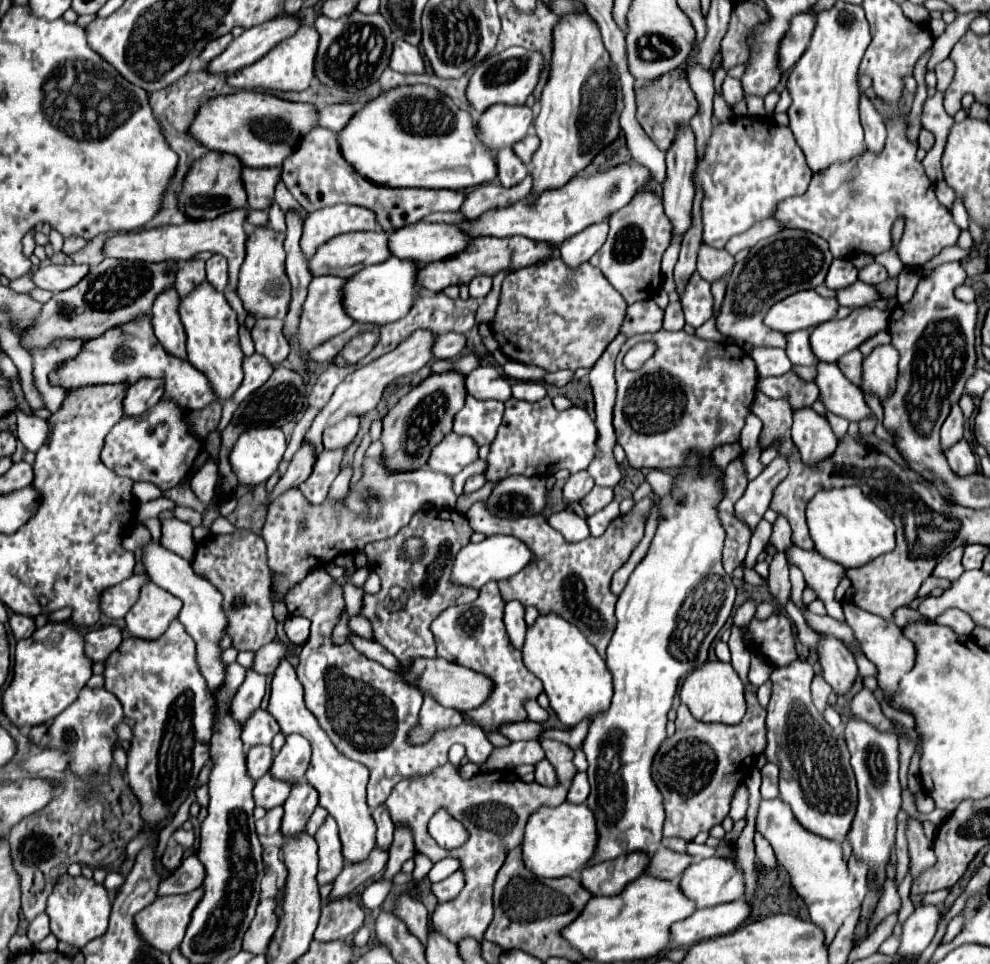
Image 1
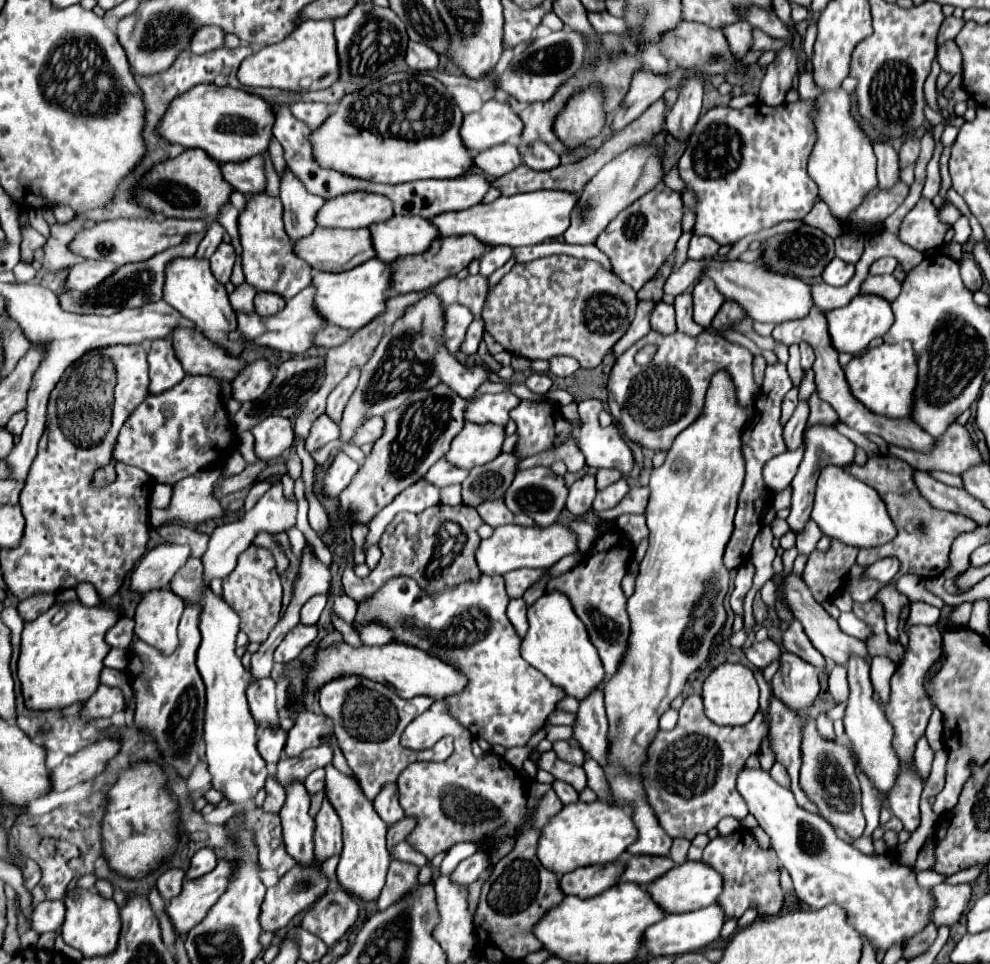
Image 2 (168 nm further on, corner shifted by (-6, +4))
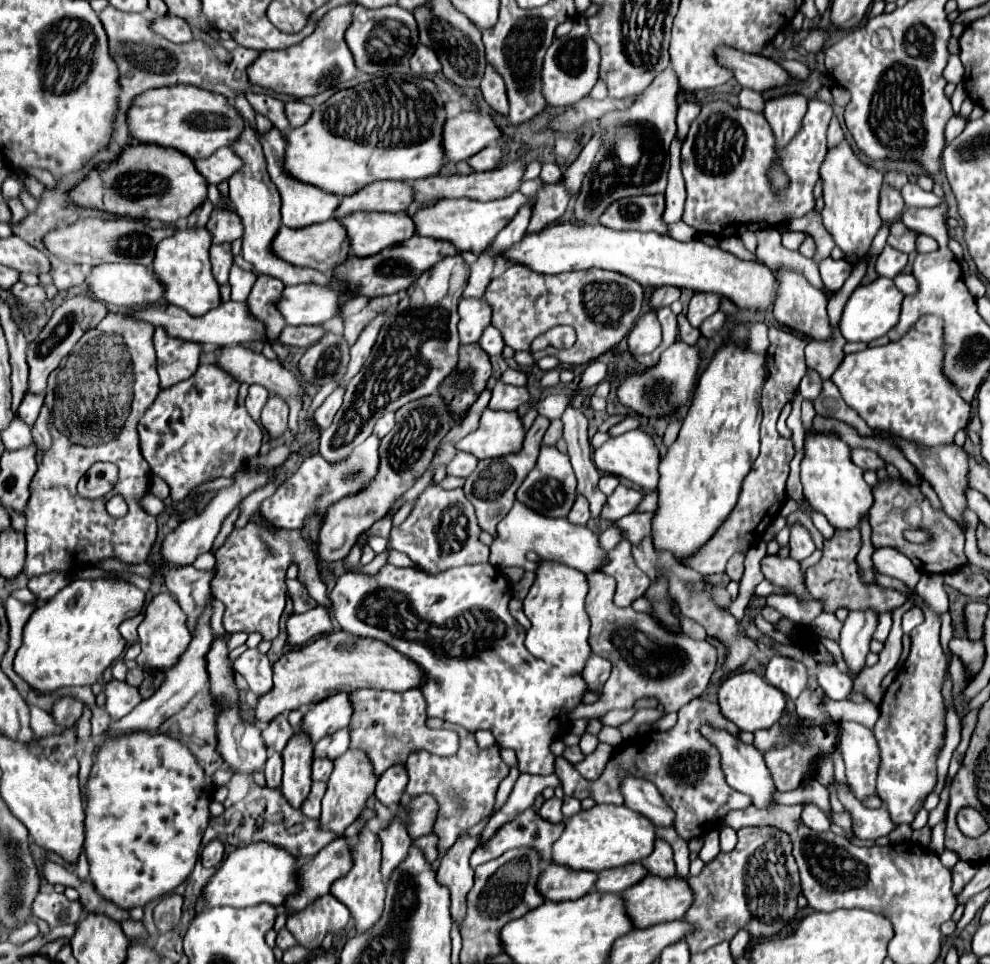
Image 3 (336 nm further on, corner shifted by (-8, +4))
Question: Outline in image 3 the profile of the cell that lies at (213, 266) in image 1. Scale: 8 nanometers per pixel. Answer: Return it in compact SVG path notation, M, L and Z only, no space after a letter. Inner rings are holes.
M230 244L212 246L210 248L210 262L212 262L214 280L218 284L226 284L230 268L232 268L232 248L230 248Z

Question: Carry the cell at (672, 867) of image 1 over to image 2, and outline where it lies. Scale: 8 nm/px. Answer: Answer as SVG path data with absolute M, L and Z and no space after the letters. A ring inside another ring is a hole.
M626 856L626 868L620 876L620 882L634 882L648 886L652 880L662 876L674 866L670 858L660 856Z

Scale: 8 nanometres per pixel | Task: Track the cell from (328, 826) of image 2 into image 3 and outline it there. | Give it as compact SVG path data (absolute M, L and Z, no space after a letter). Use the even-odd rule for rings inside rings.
M344 752L344 756L334 760L334 770L328 780L328 790L322 800L322 816L320 816L320 830L332 832L336 836L342 836L344 830L360 816L366 798L374 792L376 786L376 776L370 768L370 760L362 756L362 752Z

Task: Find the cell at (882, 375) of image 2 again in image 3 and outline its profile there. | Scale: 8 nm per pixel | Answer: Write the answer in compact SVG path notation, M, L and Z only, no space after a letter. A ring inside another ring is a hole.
M922 316L922 320L918 320L918 324L914 324L914 328L898 342L888 342L886 346L866 348L844 356L832 376L832 382L838 386L844 402L856 410L870 428L888 430L916 444L950 444L958 428L964 428L970 418L970 406L962 402L956 388L952 388L952 384L942 376L942 322L934 316Z

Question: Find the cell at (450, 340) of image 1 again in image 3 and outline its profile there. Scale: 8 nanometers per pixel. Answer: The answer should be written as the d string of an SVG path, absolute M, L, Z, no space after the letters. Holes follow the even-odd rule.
M488 326L488 328L484 328L484 332L482 332L480 340L478 340L478 346L480 346L488 356L502 354L502 348L504 348L502 334L500 334L494 326Z

